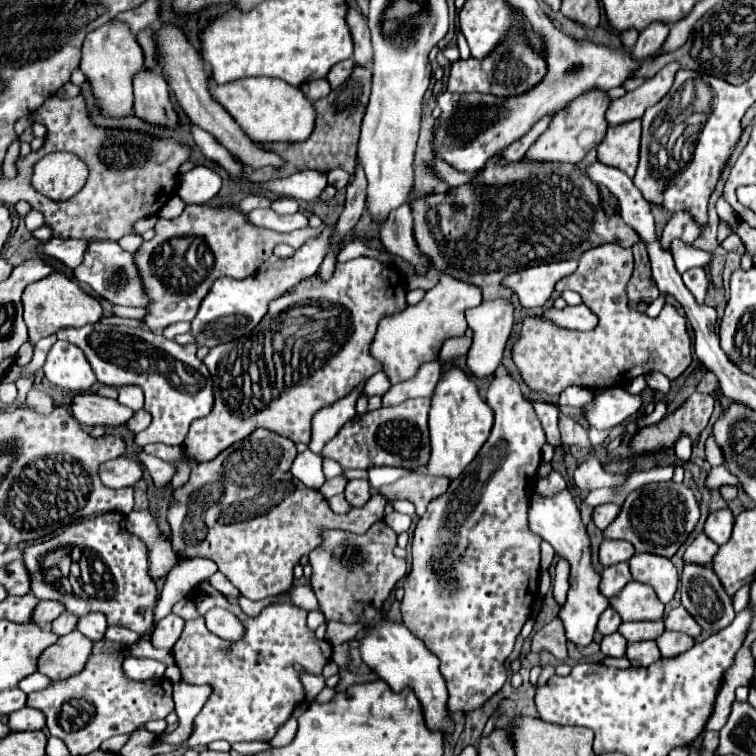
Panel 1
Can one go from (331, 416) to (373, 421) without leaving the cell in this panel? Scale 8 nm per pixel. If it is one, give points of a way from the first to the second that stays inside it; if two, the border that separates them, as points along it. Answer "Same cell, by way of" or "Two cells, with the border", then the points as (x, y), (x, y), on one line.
Two cells, with the border (321, 455), (322, 448), (326, 445), (326, 442), (334, 438), (338, 430), (346, 422), (354, 419)

